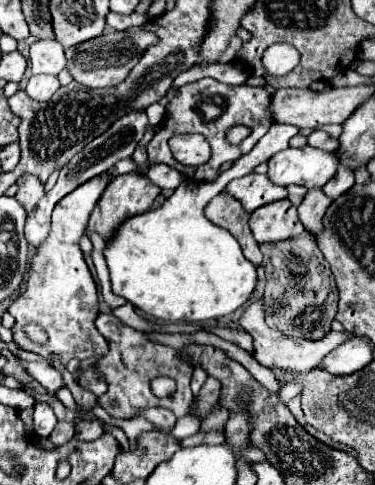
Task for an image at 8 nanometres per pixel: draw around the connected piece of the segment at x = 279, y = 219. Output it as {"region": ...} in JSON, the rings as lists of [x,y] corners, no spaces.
{"region":[[[288,199],[268,203],[252,211],[248,223],[258,243],[290,239],[304,231],[304,225],[298,219],[296,207]]]}

